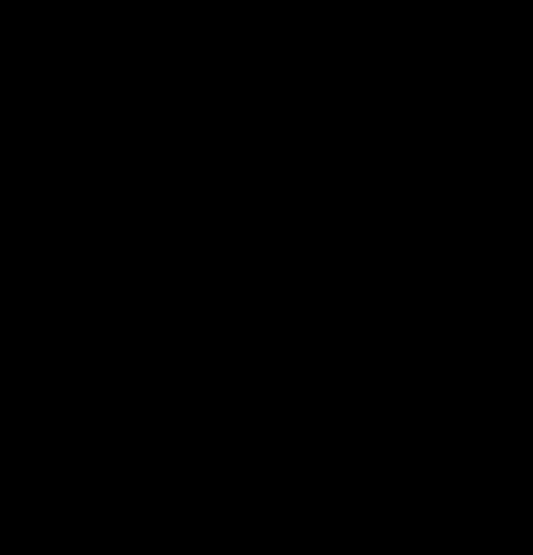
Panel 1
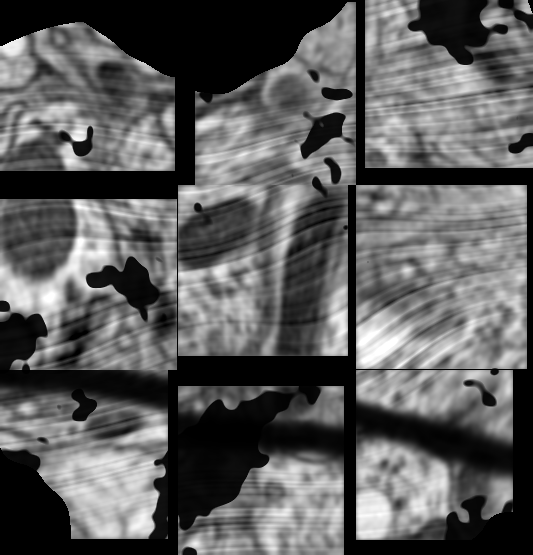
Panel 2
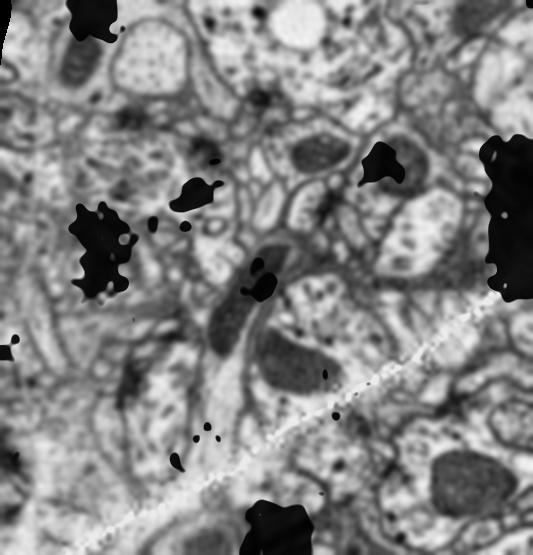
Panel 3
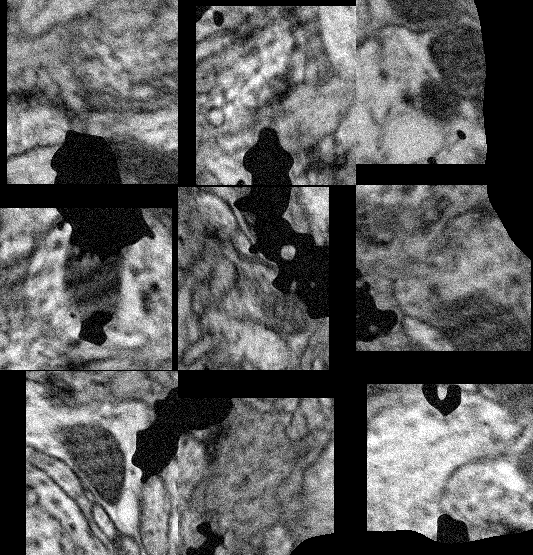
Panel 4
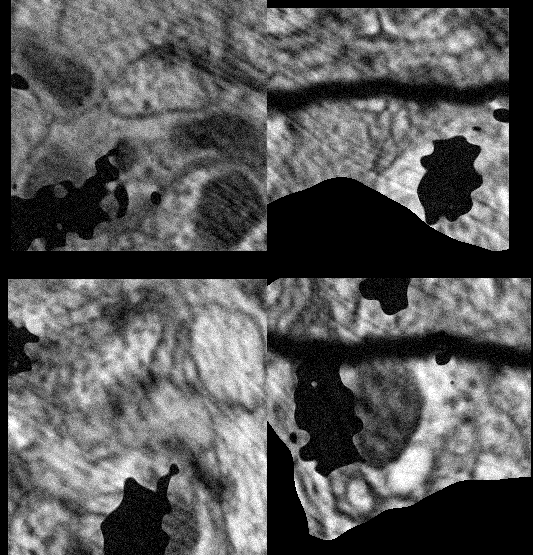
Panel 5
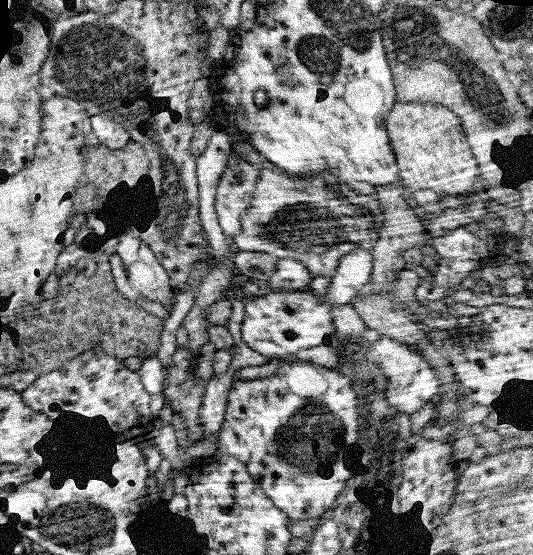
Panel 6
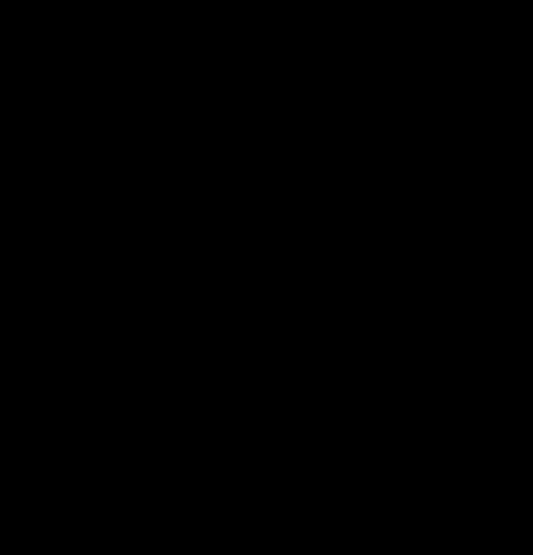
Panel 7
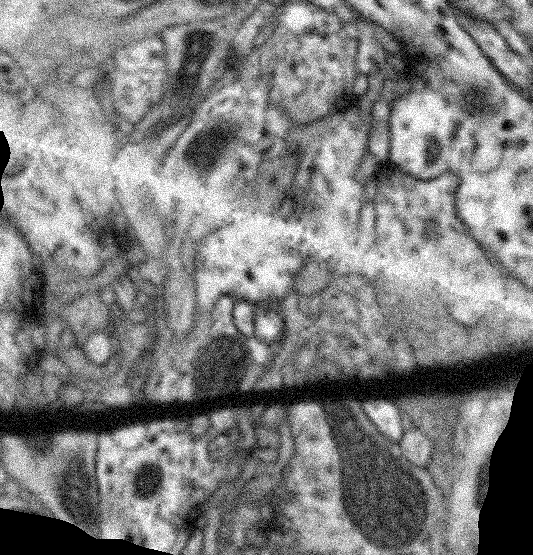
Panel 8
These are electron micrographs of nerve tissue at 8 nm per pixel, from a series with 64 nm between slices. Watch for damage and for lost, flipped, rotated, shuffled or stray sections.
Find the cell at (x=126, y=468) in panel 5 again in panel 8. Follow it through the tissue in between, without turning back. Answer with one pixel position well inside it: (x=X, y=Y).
(x=258, y=264)

